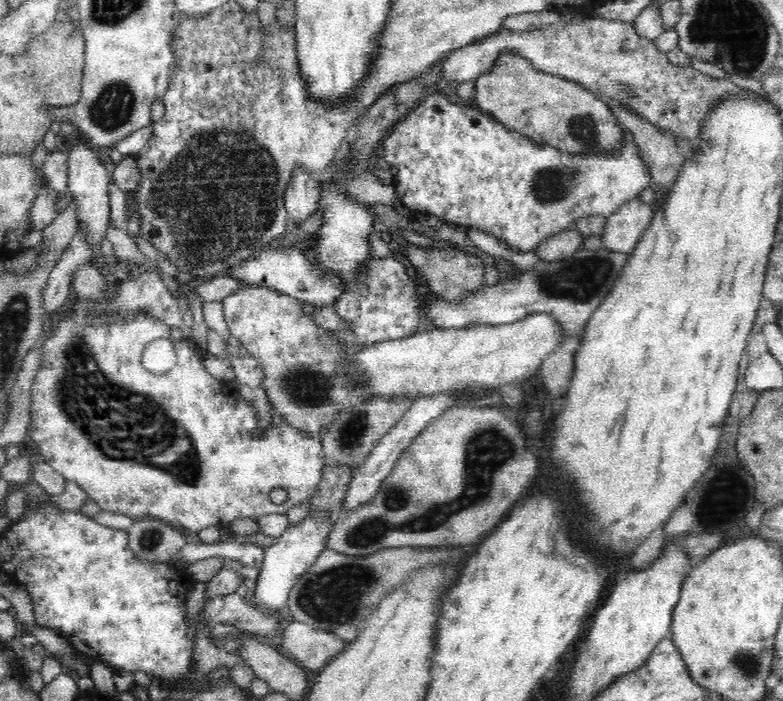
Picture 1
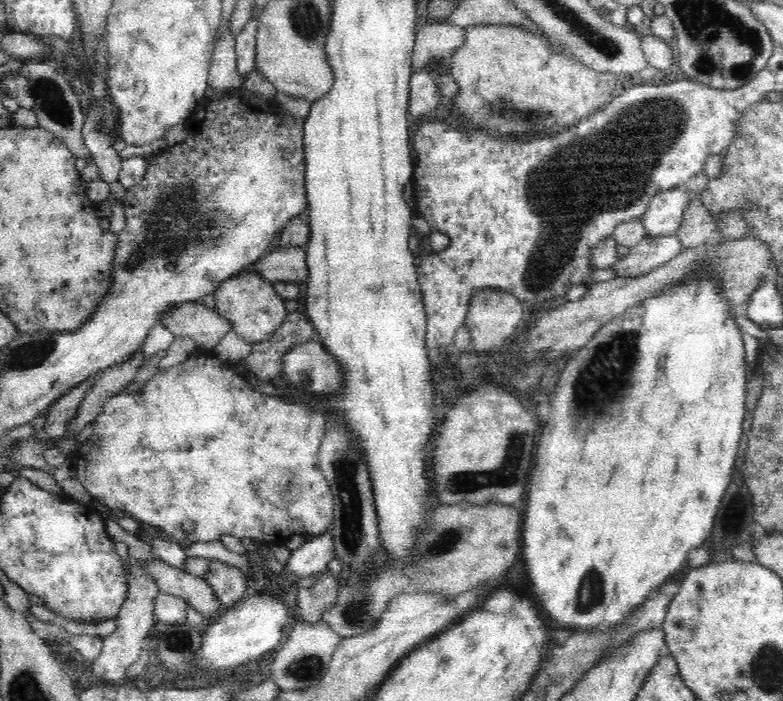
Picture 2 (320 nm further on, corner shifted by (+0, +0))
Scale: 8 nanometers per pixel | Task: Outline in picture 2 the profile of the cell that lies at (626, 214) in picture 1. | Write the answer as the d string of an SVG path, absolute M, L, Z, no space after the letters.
M683 186L656 194L648 203L646 212L642 214L642 227L645 236L676 235L678 226L682 224L684 209L692 193Z

